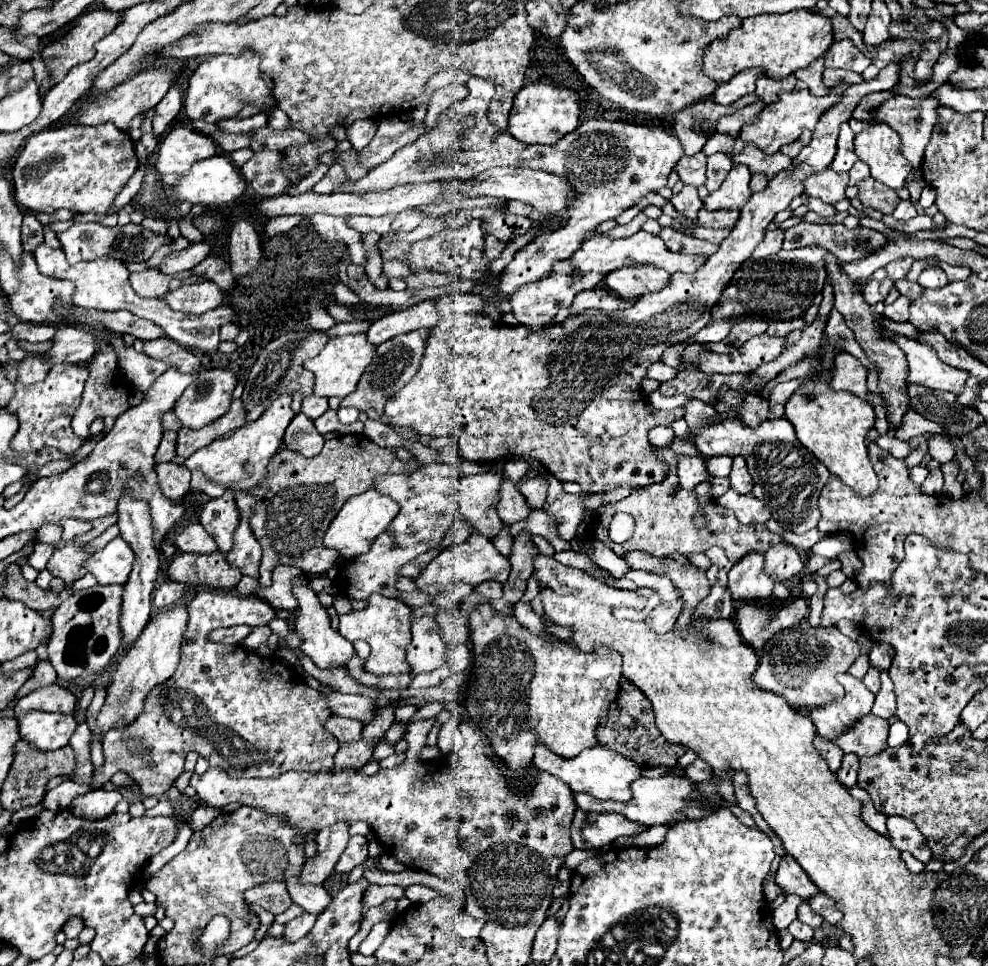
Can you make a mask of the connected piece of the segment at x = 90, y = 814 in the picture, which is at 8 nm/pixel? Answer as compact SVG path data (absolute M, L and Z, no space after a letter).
M94 790L88 792L84 796L78 796L72 800L72 804L68 806L76 816L84 816L84 818L106 818L114 812L116 804L122 800L120 790Z

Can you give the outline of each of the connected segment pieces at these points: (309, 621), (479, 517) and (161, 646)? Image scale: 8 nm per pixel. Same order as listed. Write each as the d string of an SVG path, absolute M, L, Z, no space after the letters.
M296 584L294 586L294 594L298 598L298 616L296 616L296 624L294 630L298 636L302 636L302 646L300 650L304 654L308 654L312 658L312 662L320 668L320 670L334 670L334 668L344 668L348 664L348 660L356 654L352 642L348 642L346 638L342 638L336 630L330 628L330 618L326 614L326 610L320 606L320 600L316 596L316 592L308 586L308 584Z
M488 470L474 476L464 476L456 488L456 502L462 516L472 522L474 530L494 538L504 522L496 514L496 504L500 500L502 474L498 470Z
M166 608L160 610L158 616L148 622L136 644L126 652L124 660L118 664L118 670L114 672L106 702L96 718L96 724L102 732L100 736L112 730L118 722L132 724L144 710L144 702L150 690L158 684L164 684L174 674L180 662L180 644L182 644L182 634L186 630L186 620L188 620L186 608Z

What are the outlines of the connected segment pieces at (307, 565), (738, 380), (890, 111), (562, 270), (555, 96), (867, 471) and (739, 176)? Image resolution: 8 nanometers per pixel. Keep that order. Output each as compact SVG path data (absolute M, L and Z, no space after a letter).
M364 434L352 436L336 436L328 440L322 452L314 458L304 458L298 452L288 448L280 450L268 464L268 474L264 480L250 490L256 498L252 504L250 528L256 540L262 546L262 564L260 564L260 586L272 584L272 570L278 564L296 566L310 576L326 574L338 560L336 550L328 550L322 546L322 538L338 514L340 506L364 490L372 488L372 480L376 476L388 474L396 468L398 472L412 472L420 468L414 462L402 462L396 458L392 448L382 448L374 444Z
M690 344L688 346L688 354L684 354L686 360L686 370L678 372L678 376L670 382L660 384L660 394L664 396L676 396L676 394L686 394L688 398L698 398L702 402L714 404L716 396L718 396L718 388L722 384L732 386L732 390L740 390L742 384L746 382L746 376L740 374L732 374L732 376L722 376L718 374L716 380L712 376L706 376L702 370L694 370L690 362L696 362L698 354L704 348L700 344Z
M896 96L890 98L888 102L884 102L878 110L876 110L876 118L882 122L886 122L888 126L892 126L898 134L900 134L900 152L904 154L904 158L918 170L922 156L924 156L924 148L930 142L932 130L938 122L938 108L940 102L932 96L922 96L922 98L908 98L908 96Z
M642 230L628 238L618 238L618 240L612 240L612 238L600 236L600 234L592 234L592 236L584 238L582 246L568 260L556 262L548 276L544 276L542 280L536 280L536 282L528 282L520 290L516 290L516 294L510 296L510 302L512 302L514 316L518 318L518 322L532 330L538 330L538 328L542 328L542 324L546 324L550 318L554 318L560 308L568 308L572 304L572 298L578 292L596 288L598 282L602 282L614 270L620 270L626 266L656 266L656 268L664 268L670 274L674 274L674 272L690 274L702 262L704 262L702 256L682 256L682 254L674 254L674 252L666 250L664 242L658 236L642 232Z
M544 82L526 84L520 88L520 92L514 98L514 106L512 106L510 118L508 118L508 132L514 138L522 140L524 144L548 144L548 146L552 146L564 134L576 130L576 126L580 122L580 114L582 114L582 106L572 90L550 86Z
M806 382L790 400L786 406L786 414L784 414L794 430L798 440L802 442L802 446L806 446L828 470L830 474L838 476L846 486L850 486L858 496L872 496L878 488L878 476L872 468L872 462L868 458L868 446L866 446L866 434L870 428L874 428L874 410L870 404L866 404L864 400L846 394L846 392L836 392L830 388L828 382Z
M742 164L732 166L722 186L704 198L704 208L706 210L742 208L744 202L748 202L748 198L752 196L748 182L750 182L748 166L742 166Z

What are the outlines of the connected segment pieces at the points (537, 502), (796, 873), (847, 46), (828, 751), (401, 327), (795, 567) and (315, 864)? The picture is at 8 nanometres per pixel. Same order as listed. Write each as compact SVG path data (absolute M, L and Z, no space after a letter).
M528 470L528 474L524 476L524 484L520 486L520 492L526 496L528 504L538 510L544 504L544 494L548 490L548 480L540 478L540 474L536 470Z
M786 854L780 860L780 870L776 874L776 884L786 894L798 894L804 900L808 900L810 896L818 894L814 882L808 878L808 874L804 874L804 870L800 868L800 864L794 862L794 858L790 854Z
M850 40L834 42L832 48L824 56L826 68L848 68L854 72L864 72L872 64L870 58L866 58Z
M824 744L824 746L820 746L818 750L820 750L820 756L826 760L828 768L830 768L832 772L836 772L836 770L840 768L840 764L842 764L844 752L842 752L836 744Z
M424 300L412 308L386 314L380 320L372 322L366 336L368 336L368 342L382 344L384 340L394 338L398 334L406 334L418 328L432 328L438 324L438 320L440 320L440 314L436 310L436 302Z
M784 542L784 546L772 546L764 554L764 572L774 580L790 580L804 568L804 560L798 550Z
M336 824L336 826L330 826L330 828L324 828L316 834L316 844L318 844L318 850L314 854L314 858L308 858L304 862L304 868L302 868L302 874L298 876L302 884L324 884L340 854L344 852L346 844L348 844L350 836L348 836L348 824Z

